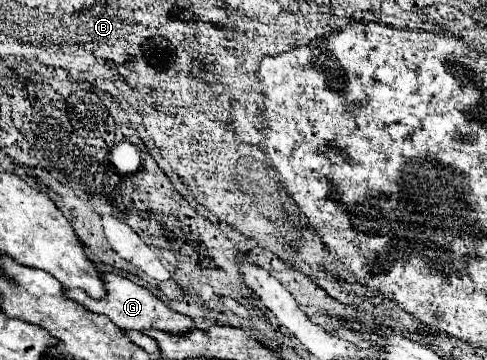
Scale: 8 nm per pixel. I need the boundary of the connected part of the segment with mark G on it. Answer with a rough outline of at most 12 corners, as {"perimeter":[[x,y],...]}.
{"perimeter":[[105,272],[107,294],[65,296],[119,328],[183,334],[193,320],[147,288]]}

